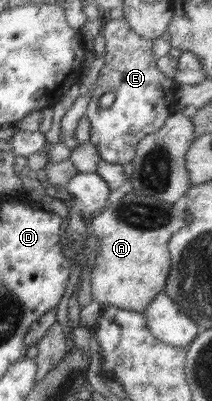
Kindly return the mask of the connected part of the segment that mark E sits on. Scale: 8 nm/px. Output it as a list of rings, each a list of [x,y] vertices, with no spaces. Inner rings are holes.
[[[124,17],[107,18],[101,33],[106,40],[104,67],[85,114],[92,128],[90,142],[96,146],[102,160],[129,167],[138,143],[146,135],[159,131],[171,115],[174,105],[177,104],[174,93],[180,85],[166,78],[166,73],[157,67],[158,57],[151,52],[153,40],[132,31]],[[109,91],[116,96],[114,103],[108,109],[102,109],[98,102]]]

